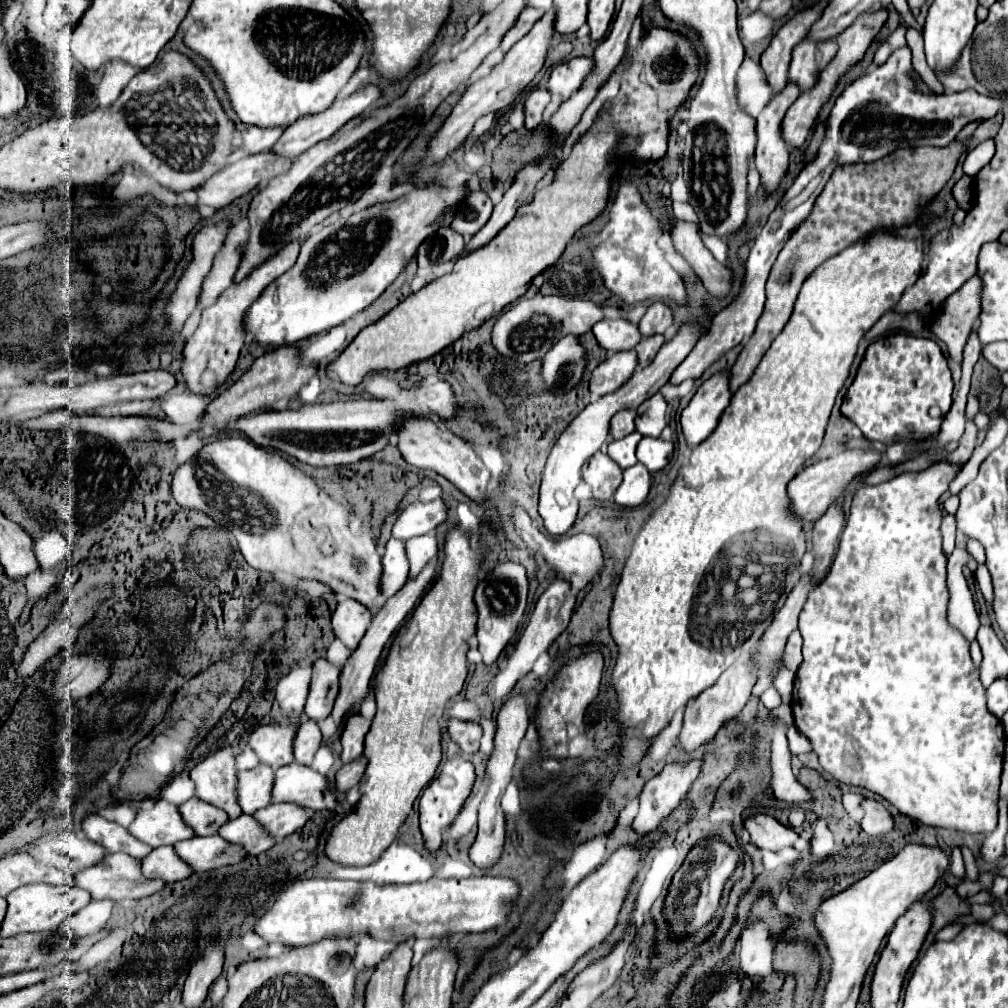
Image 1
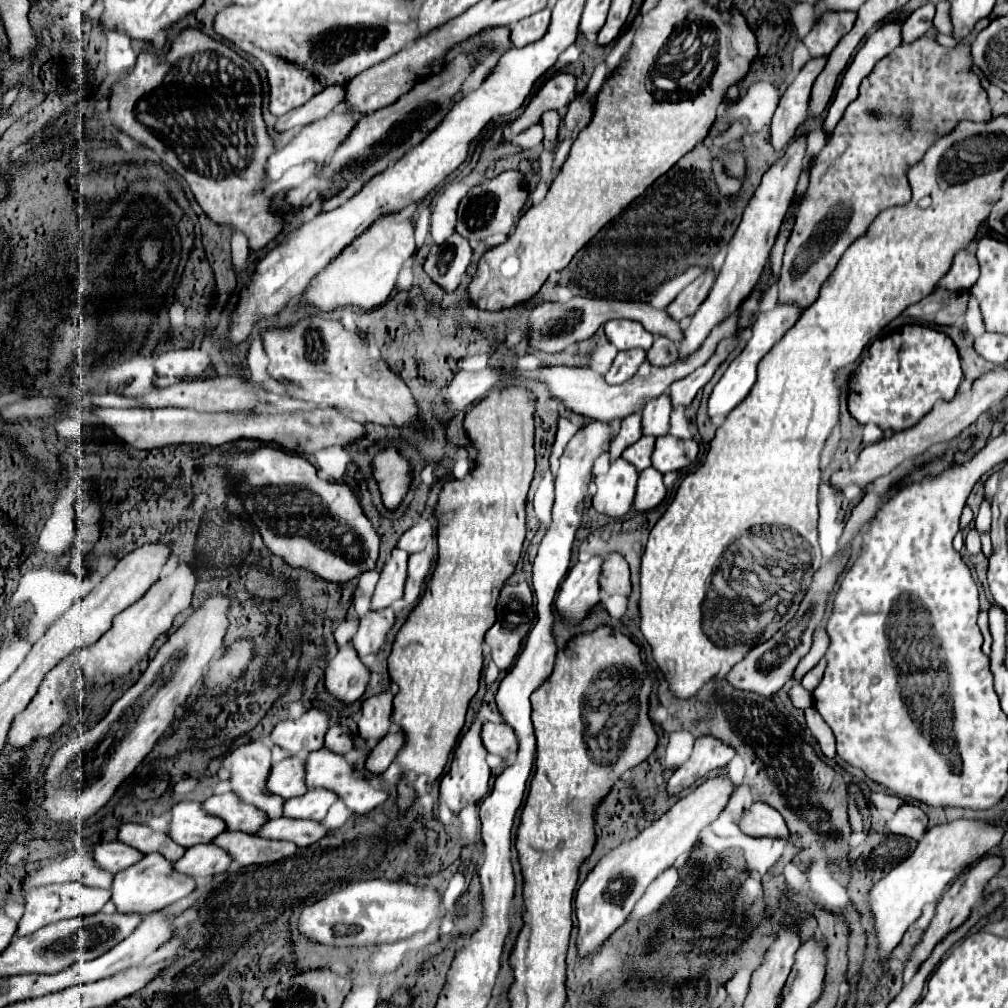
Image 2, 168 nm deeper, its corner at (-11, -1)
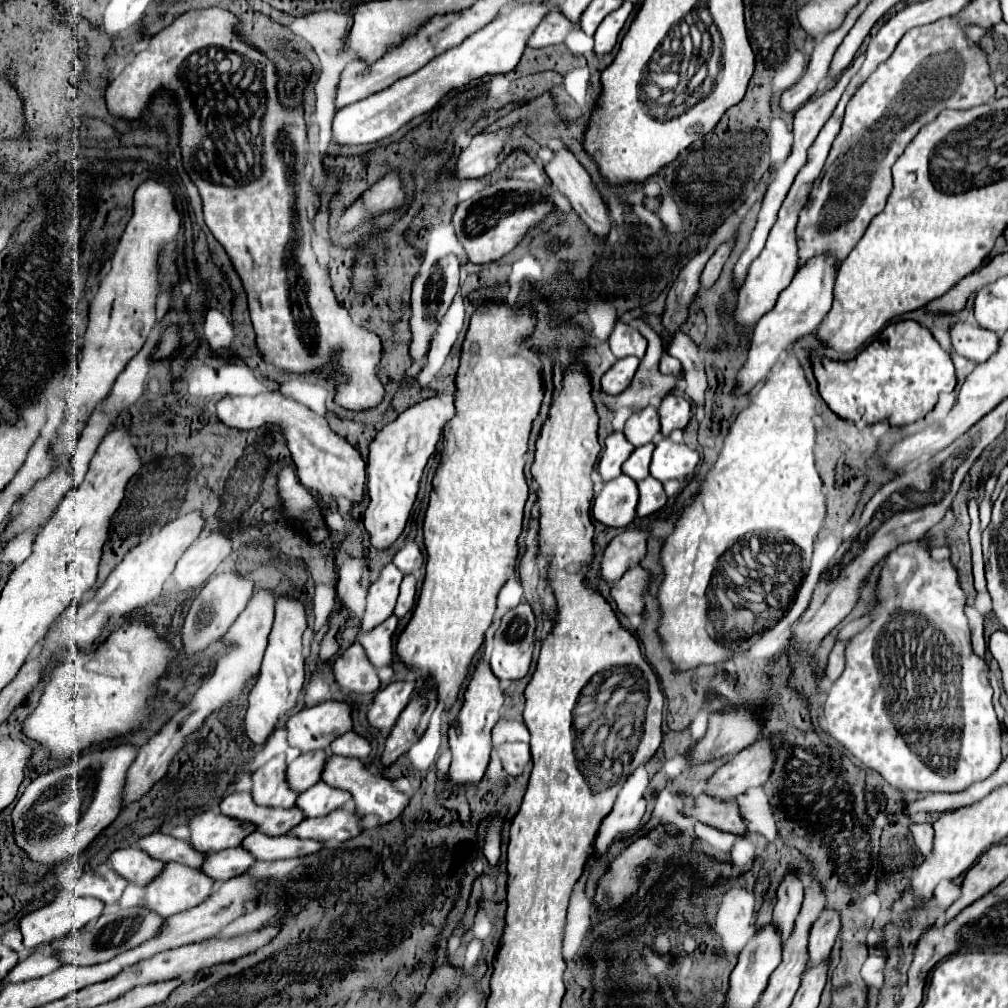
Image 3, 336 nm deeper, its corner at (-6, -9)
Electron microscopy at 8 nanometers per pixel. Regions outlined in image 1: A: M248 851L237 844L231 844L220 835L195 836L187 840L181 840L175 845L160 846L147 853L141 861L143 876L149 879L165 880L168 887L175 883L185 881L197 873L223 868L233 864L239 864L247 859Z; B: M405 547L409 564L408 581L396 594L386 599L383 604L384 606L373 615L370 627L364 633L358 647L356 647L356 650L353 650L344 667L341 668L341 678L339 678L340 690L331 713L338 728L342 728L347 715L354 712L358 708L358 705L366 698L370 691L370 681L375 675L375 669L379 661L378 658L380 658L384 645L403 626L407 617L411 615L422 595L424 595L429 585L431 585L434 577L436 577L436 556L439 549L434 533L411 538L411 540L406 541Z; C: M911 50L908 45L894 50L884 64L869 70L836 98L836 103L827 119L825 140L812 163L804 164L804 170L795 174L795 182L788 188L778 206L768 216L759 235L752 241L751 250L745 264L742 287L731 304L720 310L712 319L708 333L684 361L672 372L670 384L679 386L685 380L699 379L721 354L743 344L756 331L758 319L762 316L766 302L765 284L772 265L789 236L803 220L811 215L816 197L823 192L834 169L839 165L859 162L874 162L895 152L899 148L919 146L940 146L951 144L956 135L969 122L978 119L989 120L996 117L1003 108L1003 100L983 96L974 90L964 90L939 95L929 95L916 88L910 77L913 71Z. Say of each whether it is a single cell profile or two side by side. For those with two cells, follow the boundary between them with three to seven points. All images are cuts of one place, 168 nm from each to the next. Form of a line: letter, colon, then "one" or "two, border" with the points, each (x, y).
A: two, border (175, 845), (175, 851), (196, 873)
B: two, border (435, 557), (417, 576), (408, 580)
C: one

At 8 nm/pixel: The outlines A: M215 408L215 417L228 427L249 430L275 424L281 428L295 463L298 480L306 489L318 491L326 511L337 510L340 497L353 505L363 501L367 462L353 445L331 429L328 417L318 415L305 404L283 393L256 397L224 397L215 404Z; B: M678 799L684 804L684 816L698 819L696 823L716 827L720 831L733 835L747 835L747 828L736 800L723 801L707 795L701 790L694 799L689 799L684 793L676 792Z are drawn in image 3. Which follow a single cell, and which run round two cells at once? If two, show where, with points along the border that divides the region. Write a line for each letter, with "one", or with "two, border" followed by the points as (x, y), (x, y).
A: one
B: one

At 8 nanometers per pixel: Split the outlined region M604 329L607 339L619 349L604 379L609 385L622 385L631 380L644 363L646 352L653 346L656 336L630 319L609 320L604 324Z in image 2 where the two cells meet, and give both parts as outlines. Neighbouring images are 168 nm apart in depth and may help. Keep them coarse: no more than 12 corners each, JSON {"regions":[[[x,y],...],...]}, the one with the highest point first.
{"regions":[[[630,319],[604,324],[607,339],[619,351],[647,352],[656,338]],[[643,349],[619,351],[604,379],[631,380],[645,360]]]}

